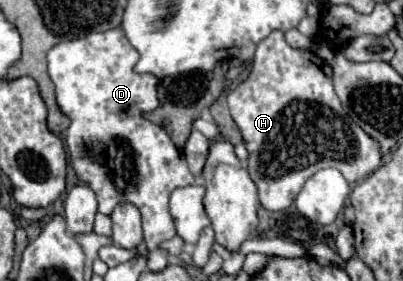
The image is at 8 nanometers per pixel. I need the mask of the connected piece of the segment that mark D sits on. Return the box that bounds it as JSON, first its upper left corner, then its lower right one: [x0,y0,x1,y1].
[48,28,194,250]

